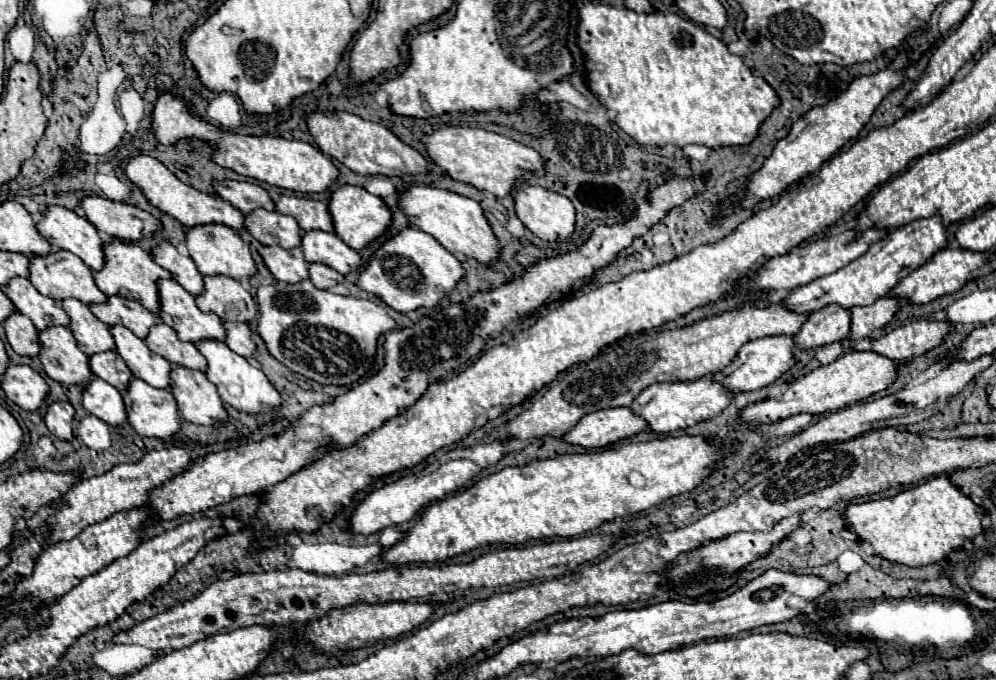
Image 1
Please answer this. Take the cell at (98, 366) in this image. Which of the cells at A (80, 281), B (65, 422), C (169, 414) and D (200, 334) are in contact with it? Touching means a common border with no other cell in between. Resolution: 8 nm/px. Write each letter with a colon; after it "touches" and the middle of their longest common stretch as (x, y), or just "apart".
A: apart
B: apart
C: touches (128, 386)
D: apart

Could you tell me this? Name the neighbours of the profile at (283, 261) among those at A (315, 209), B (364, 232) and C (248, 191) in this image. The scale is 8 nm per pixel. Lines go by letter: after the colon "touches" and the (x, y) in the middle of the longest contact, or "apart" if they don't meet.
A: apart
B: apart
C: apart

